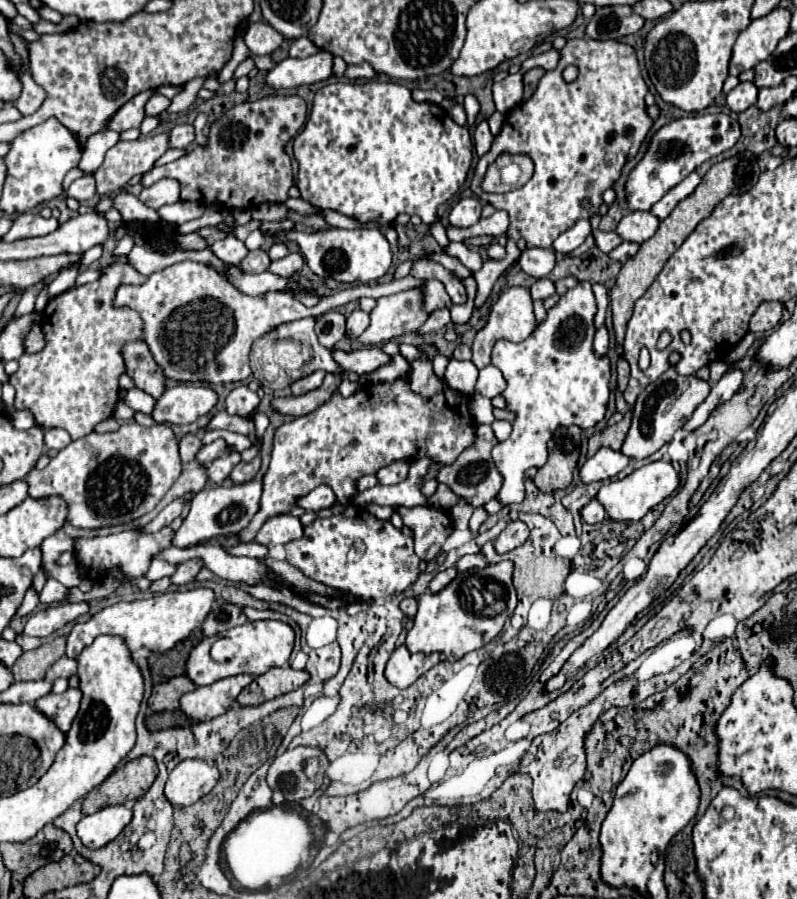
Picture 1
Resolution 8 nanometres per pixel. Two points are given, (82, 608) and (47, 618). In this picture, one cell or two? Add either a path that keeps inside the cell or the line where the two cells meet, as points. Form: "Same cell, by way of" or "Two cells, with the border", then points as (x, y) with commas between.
Same cell, by way of (64, 609)

